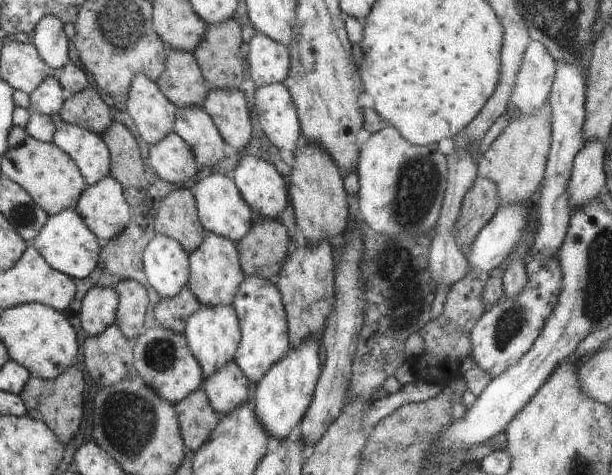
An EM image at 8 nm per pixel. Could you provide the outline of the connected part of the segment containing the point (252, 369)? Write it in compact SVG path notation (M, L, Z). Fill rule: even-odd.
M254 273L254 276L244 275L232 303L239 320L241 334L240 344L234 353L233 361L237 363L250 383L262 380L264 374L276 362L280 362L291 347L287 314L275 281L264 280L257 274Z

